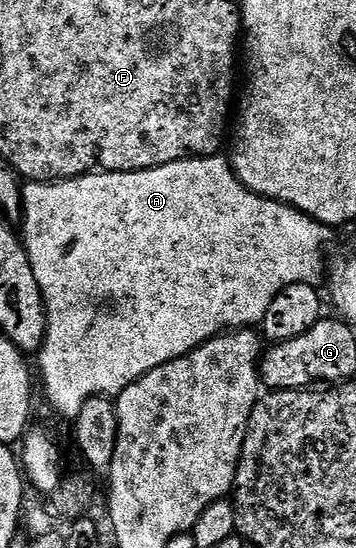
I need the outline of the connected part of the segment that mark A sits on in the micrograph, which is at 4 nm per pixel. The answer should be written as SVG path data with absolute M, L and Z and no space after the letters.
M217 155L215 157L193 157L186 161L166 163L162 167L143 169L142 171L134 171L133 173L105 173L103 171L97 171L88 173L84 177L75 177L69 181L28 183L25 184L22 189L22 218L23 217L24 233L22 232L22 240L24 242L24 250L28 252L30 267L34 267L34 279L38 279L38 287L42 293L44 311L46 313L46 333L43 343L40 344L38 354L38 360L40 360L40 377L44 380L44 393L48 396L49 403L52 404L62 416L68 417L68 419L74 419L78 415L78 411L82 411L82 403L86 403L86 399L90 399L91 397L115 398L116 394L122 392L126 387L130 387L130 383L134 383L142 375L146 375L150 371L154 371L158 367L162 367L166 363L170 363L174 359L178 359L182 355L194 351L202 343L206 343L212 337L218 337L221 333L235 331L237 329L259 326L261 322L263 322L266 311L270 308L270 303L274 303L274 295L278 295L278 291L282 291L288 285L304 281L308 285L319 286L326 273L324 248L327 247L328 240L331 239L333 233L333 230L329 228L329 226L324 225L321 221L315 221L313 217L308 217L292 205L283 205L281 201L272 201L268 197L263 197L254 191L250 191L236 178L236 172L232 170L229 158L224 155Z

